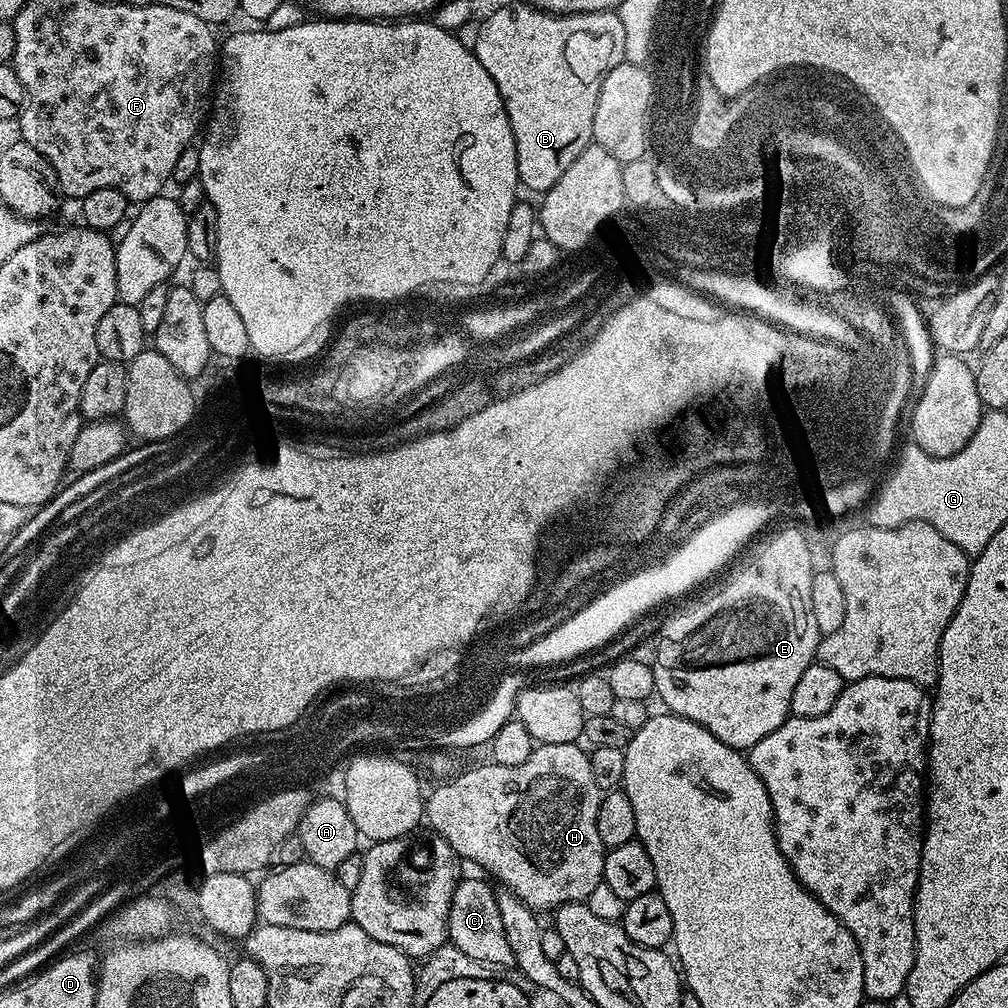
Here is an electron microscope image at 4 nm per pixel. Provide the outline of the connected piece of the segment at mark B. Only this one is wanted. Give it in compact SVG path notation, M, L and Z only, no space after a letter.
M524 2L496 8L481 22L476 32L474 51L486 74L494 78L498 94L502 94L502 102L510 118L510 130L514 134L518 178L523 187L537 194L548 192L550 186L566 174L574 158L593 143L594 110L598 106L602 82L610 70L625 63L625 50L626 29L622 27L622 18L616 10L557 14L544 12Z

